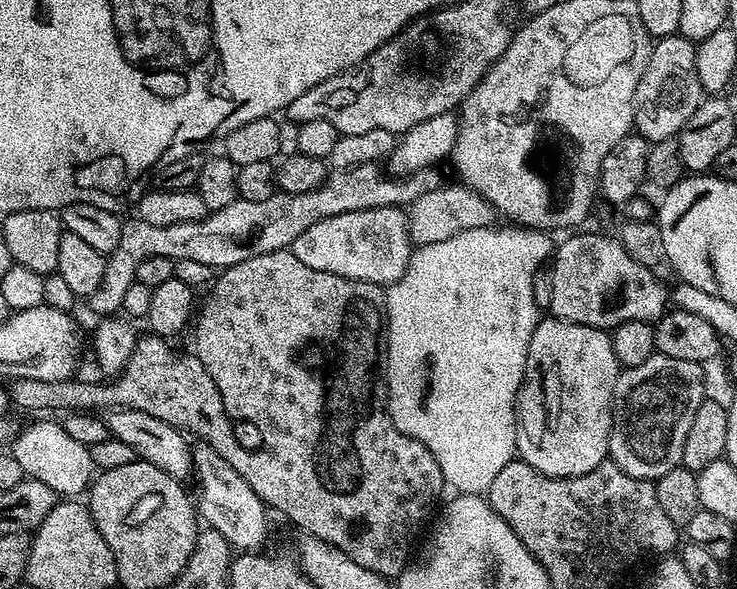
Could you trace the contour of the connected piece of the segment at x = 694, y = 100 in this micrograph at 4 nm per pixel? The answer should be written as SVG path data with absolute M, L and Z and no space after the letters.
M679 34L659 37L652 45L646 70L642 70L642 78L634 94L635 131L649 142L679 137L690 114L698 110L705 96L704 87L698 82L696 44Z

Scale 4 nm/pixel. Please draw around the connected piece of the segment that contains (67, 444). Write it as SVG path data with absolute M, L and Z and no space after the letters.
M36 418L29 428L21 427L17 431L14 439L10 444L10 451L14 458L18 458L19 464L22 466L25 477L38 482L46 482L46 486L50 486L50 490L54 490L61 497L76 498L79 492L83 493L85 489L91 485L94 479L94 465L92 462L92 450L89 445L78 442L75 438L70 438L70 434L66 434L63 423L54 421L52 418Z

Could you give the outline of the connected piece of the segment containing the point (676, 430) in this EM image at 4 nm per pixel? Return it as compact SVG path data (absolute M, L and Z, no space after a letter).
M659 354L646 358L642 366L623 369L616 379L612 395L612 433L608 443L611 463L626 470L630 478L653 482L660 480L662 474L681 467L680 459L682 446L686 446L686 434L690 434L694 413L706 398L704 371L701 365L694 362L682 362L679 358L666 358Z

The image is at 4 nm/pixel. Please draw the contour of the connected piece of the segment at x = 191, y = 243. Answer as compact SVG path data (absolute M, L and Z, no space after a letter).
M363 164L362 166L354 166L353 168L341 168L339 170L332 170L328 173L328 178L322 182L322 186L318 186L314 190L306 190L306 194L290 194L289 192L282 192L277 190L270 198L266 198L262 202L246 202L245 200L237 199L230 202L230 206L226 206L217 212L209 212L207 216L203 216L198 222L177 222L175 226L150 226L150 222L142 222L139 218L131 218L132 220L125 219L122 223L122 238L120 245L106 259L106 270L102 274L102 286L98 286L98 290L94 290L94 294L86 297L86 304L90 311L96 315L96 318L111 317L113 314L119 313L122 309L122 297L126 294L126 290L130 290L130 286L136 283L136 275L138 274L138 265L145 258L170 258L173 262L181 260L182 258L191 258L202 262L206 266L210 266L213 270L223 270L234 266L238 262L246 262L246 258L252 258L258 254L266 254L267 252L282 252L291 249L294 238L298 238L298 234L302 234L302 230L307 230L309 226L314 226L314 222L322 222L322 218L334 218L334 214L350 214L354 210L374 210L375 208L404 208L409 204L413 204L416 199L422 194L426 194L430 190L441 187L442 179L436 173L435 167L422 168L417 172L410 172L407 174L400 174L396 176L387 176L383 172L383 167L380 164Z

